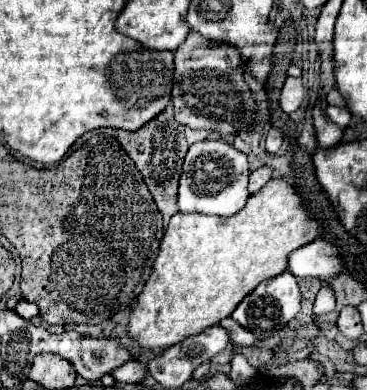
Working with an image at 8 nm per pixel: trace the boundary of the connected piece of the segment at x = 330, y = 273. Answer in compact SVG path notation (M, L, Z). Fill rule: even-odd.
M313 240L287 256L289 272L295 278L329 280L343 270L343 260L337 248L327 240Z

